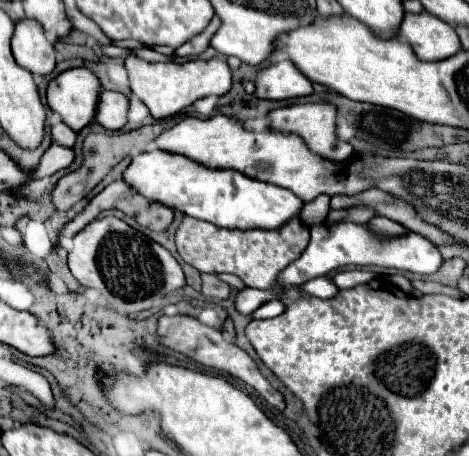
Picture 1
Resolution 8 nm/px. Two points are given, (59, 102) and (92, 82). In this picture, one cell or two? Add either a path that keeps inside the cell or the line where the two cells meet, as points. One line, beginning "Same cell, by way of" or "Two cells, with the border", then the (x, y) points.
Same cell, by way of (64, 97)

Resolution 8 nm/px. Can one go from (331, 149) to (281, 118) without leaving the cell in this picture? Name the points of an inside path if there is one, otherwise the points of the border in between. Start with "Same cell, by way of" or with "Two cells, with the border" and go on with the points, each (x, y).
Same cell, by way of (322, 133), (286, 127)

